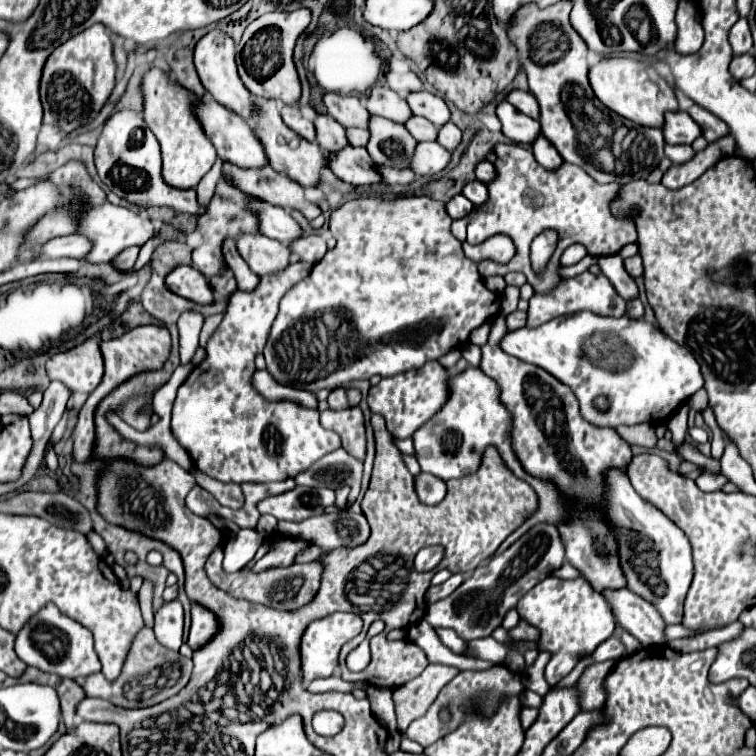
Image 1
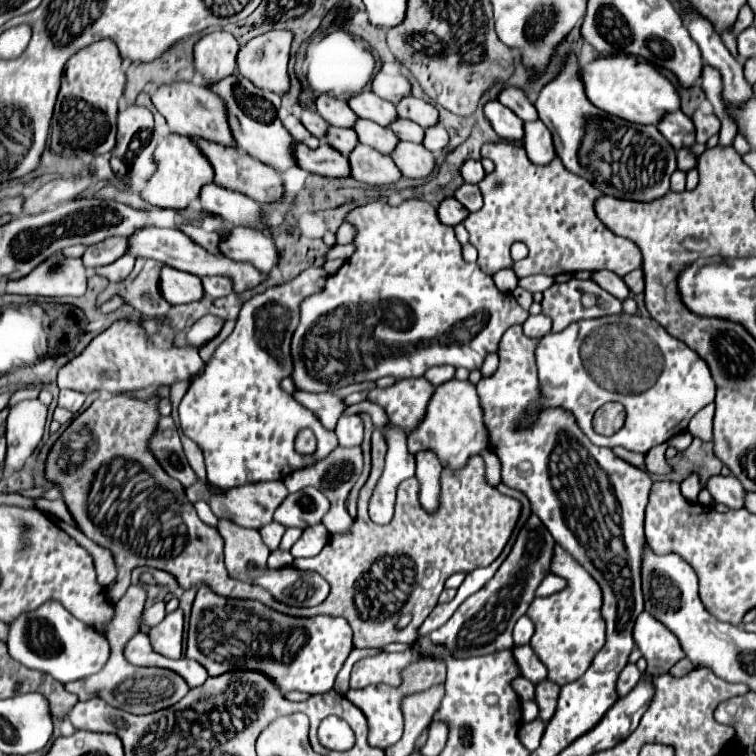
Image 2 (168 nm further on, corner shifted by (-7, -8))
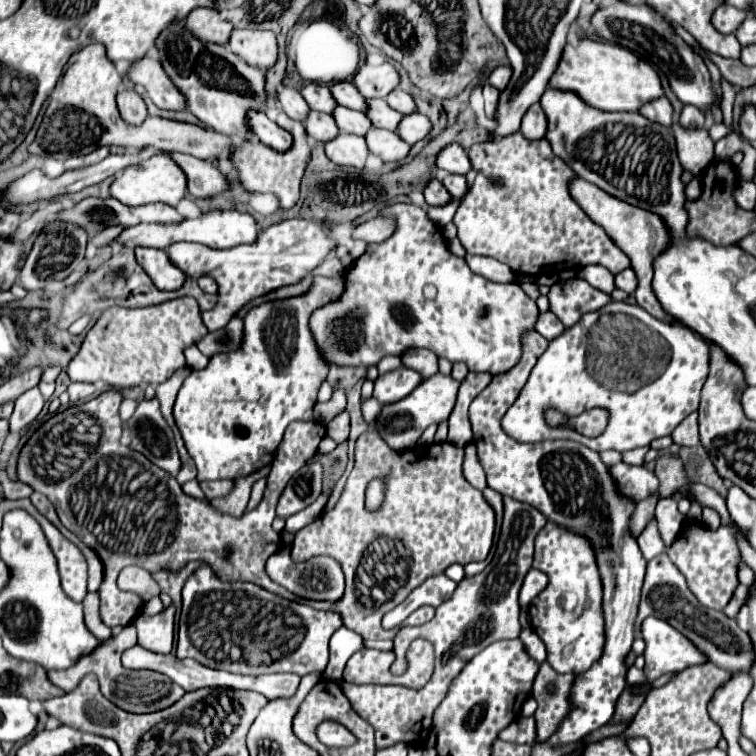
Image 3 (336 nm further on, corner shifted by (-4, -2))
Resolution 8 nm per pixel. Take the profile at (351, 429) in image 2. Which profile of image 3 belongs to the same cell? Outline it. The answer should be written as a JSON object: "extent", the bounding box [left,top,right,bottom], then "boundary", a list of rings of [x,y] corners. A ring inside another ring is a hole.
{"extent":[326,411,350,443],"boundary":[[[344,411],[340,413],[328,427],[326,427],[326,433],[330,433],[332,437],[338,437],[338,443],[346,441],[348,435],[350,435],[350,415]]]}

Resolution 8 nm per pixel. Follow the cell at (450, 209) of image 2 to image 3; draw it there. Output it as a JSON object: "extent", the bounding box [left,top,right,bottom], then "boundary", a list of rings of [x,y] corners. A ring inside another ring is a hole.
{"extent":[424,179,452,207],"boundary":[[[438,179],[430,181],[430,185],[426,185],[424,197],[426,197],[426,203],[430,207],[444,207],[444,205],[448,205],[452,201],[450,193],[446,191],[446,187]]]}

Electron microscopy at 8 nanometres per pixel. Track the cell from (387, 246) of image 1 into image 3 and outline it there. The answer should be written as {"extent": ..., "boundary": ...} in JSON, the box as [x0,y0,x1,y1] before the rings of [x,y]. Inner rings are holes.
{"extent":[310,203,538,375],"boundary":[[[394,203],[394,205],[386,205],[380,215],[384,217],[392,217],[396,221],[396,229],[394,233],[382,241],[382,243],[370,243],[366,253],[360,255],[352,267],[346,269],[344,273],[344,291],[338,299],[318,307],[312,315],[310,315],[310,331],[312,331],[312,337],[314,337],[314,343],[320,351],[320,355],[324,357],[324,361],[328,365],[340,365],[340,367],[376,367],[380,363],[380,359],[384,359],[386,355],[396,355],[396,357],[402,357],[406,351],[410,349],[428,349],[428,351],[434,351],[438,357],[444,357],[452,363],[456,361],[464,361],[468,365],[470,371],[488,371],[492,375],[496,373],[504,373],[506,369],[514,367],[518,363],[518,357],[520,357],[520,335],[526,331],[526,329],[534,329],[534,321],[538,317],[538,307],[536,307],[536,301],[532,301],[530,297],[526,297],[526,293],[520,289],[518,283],[494,283],[494,281],[488,281],[476,273],[470,271],[468,263],[464,257],[456,257],[450,249],[448,249],[448,243],[442,235],[442,229],[428,217],[428,213],[420,207],[414,207],[414,205],[408,205],[408,203]]]}

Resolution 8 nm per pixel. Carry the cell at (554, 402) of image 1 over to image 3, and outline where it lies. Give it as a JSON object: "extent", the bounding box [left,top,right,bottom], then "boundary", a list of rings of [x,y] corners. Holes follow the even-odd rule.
{"extent":[470,329,646,747],"boundary":[[[534,329],[522,335],[520,361],[506,373],[494,375],[490,385],[470,403],[470,423],[474,431],[474,443],[478,447],[478,457],[486,471],[488,487],[506,497],[514,497],[536,507],[548,521],[580,537],[586,537],[596,555],[596,565],[604,585],[602,609],[606,621],[606,643],[602,657],[588,671],[580,673],[574,679],[570,689],[572,711],[544,741],[550,747],[564,747],[584,739],[588,733],[606,725],[614,713],[616,699],[626,687],[626,657],[636,637],[634,623],[638,615],[646,559],[638,547],[636,537],[630,531],[630,519],[636,509],[636,501],[620,491],[608,465],[602,463],[596,451],[570,439],[518,443],[500,427],[500,419],[516,401],[520,389],[528,381],[530,369],[534,367],[538,355],[546,351],[546,345],[548,341]]]}

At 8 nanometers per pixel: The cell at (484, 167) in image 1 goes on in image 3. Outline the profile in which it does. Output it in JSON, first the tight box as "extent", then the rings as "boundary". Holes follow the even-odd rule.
{"extent":[438,145,472,175],"boundary":[[[448,145],[438,155],[438,169],[446,173],[466,175],[472,169],[472,163],[470,163],[468,153],[460,145]]]}

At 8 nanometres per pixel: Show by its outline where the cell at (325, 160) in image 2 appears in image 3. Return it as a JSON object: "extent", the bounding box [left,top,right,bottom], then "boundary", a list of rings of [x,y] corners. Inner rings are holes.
{"extent":[250,113,292,153],"boundary":[[[250,113],[250,129],[264,145],[274,151],[284,153],[292,147],[292,135],[286,129],[278,127],[274,121],[270,121],[264,113]]]}

